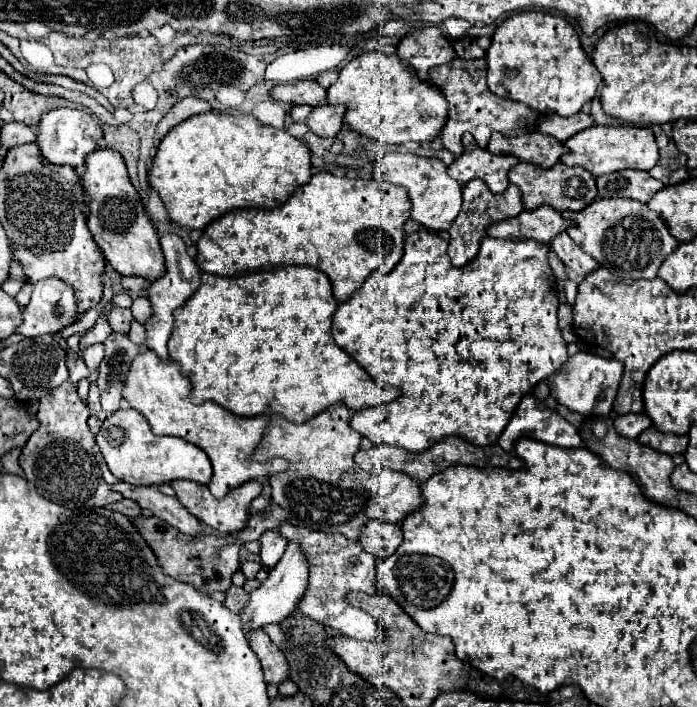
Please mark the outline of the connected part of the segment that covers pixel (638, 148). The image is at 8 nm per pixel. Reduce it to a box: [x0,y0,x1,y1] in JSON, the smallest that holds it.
[561,126,659,176]

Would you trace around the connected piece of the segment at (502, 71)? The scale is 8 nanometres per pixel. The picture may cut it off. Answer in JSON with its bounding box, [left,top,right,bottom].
[487,12,603,116]

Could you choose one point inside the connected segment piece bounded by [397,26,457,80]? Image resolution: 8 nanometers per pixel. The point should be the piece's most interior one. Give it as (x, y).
(425, 47)

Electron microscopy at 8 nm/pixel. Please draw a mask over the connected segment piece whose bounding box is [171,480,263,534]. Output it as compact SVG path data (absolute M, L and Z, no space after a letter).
M173 480L171 486L173 486L175 494L177 494L177 500L179 500L193 516L197 516L203 524L207 524L207 526L219 530L221 534L241 532L241 530L245 528L245 524L247 524L247 520L249 520L249 506L251 506L251 502L253 502L253 500L261 494L261 490L263 490L261 482L251 480L251 482L245 482L245 484L241 484L239 488L231 490L225 498L217 500L217 498L213 498L213 494L209 492L207 486L197 484L197 482L189 482L189 480L187 480L187 482L185 482L185 480Z

